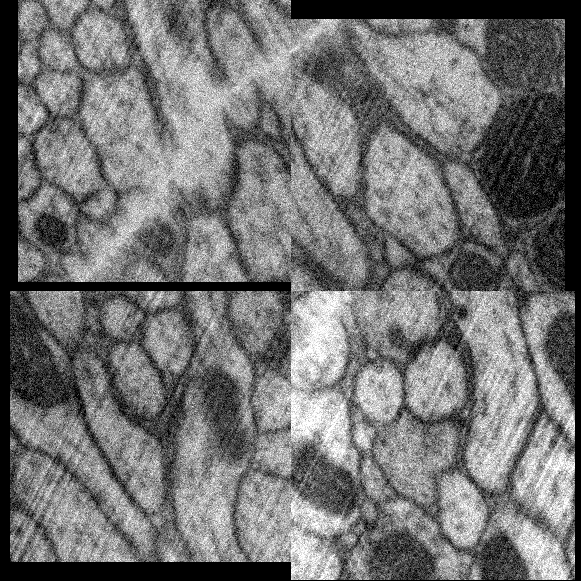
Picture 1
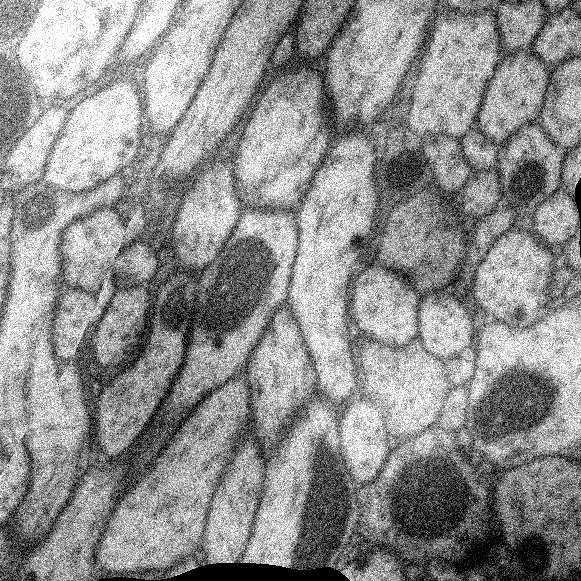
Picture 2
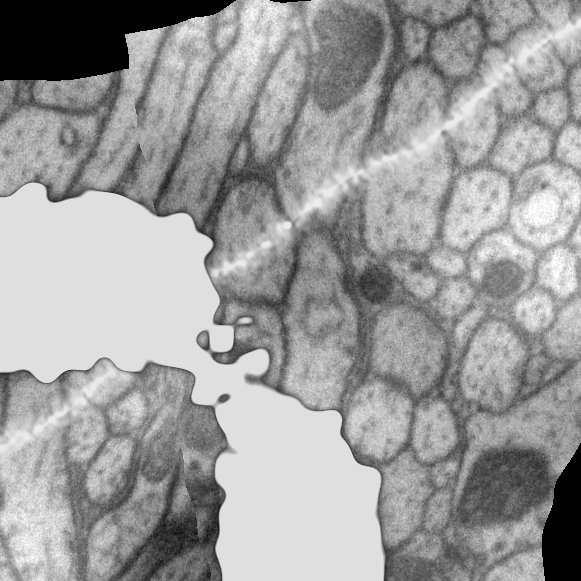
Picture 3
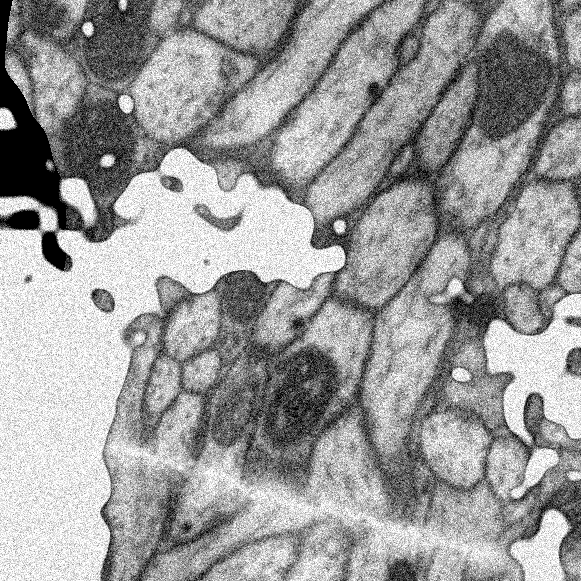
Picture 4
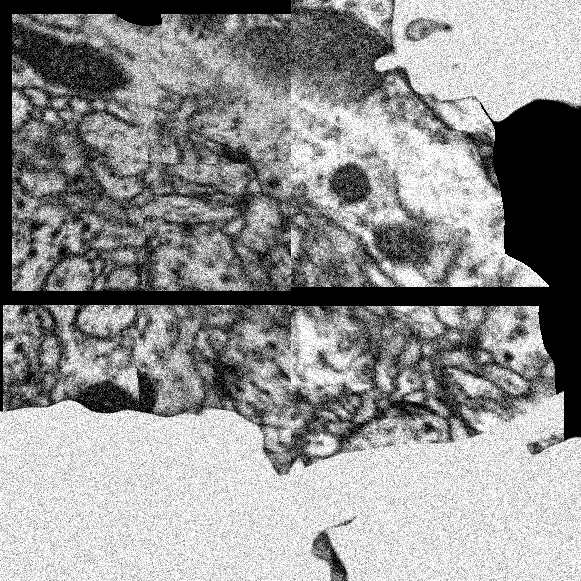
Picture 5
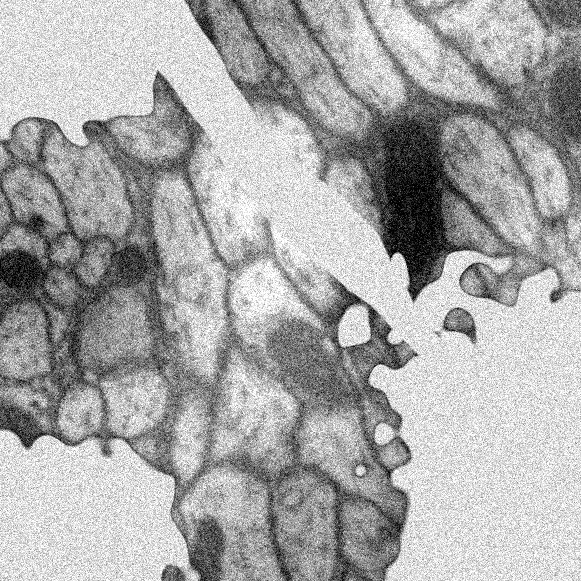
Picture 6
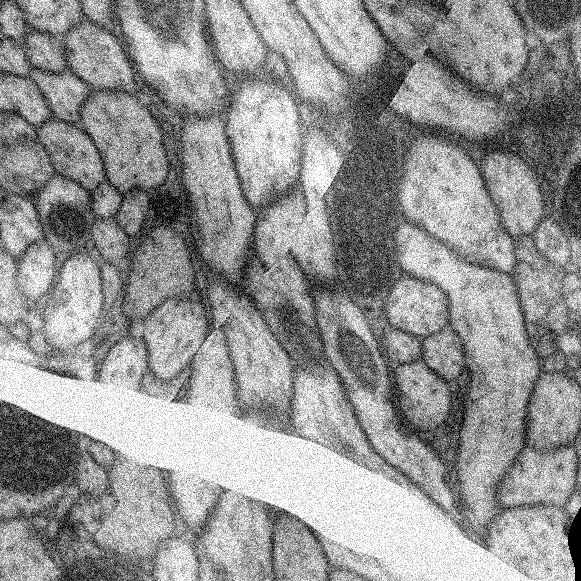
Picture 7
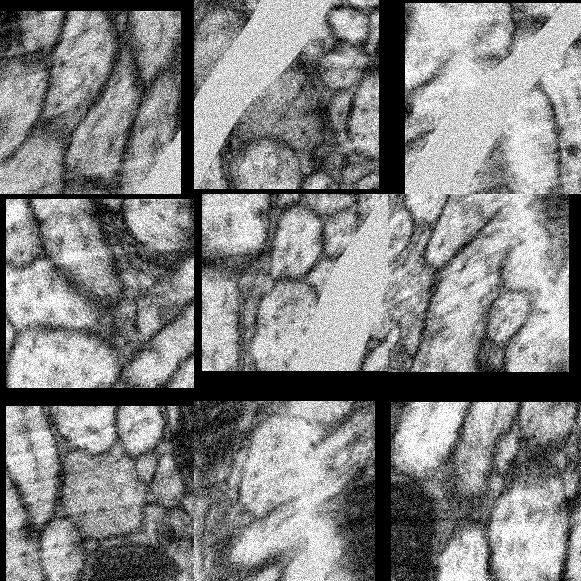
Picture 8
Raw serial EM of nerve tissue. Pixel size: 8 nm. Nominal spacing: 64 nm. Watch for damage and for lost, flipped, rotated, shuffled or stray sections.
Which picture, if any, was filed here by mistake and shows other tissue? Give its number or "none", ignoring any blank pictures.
5

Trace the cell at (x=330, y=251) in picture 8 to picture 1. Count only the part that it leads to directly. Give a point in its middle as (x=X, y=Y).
(x=57, y=53)

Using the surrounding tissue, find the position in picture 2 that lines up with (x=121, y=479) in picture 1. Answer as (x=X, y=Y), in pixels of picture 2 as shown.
(x=144, y=424)

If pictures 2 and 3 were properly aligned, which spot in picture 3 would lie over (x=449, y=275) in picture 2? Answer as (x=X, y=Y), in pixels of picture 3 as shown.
(x=438, y=372)

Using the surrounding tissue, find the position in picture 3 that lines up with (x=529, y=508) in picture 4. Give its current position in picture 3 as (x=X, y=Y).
(x=456, y=470)

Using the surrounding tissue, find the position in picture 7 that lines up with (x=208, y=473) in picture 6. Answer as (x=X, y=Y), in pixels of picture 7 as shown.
(x=217, y=505)

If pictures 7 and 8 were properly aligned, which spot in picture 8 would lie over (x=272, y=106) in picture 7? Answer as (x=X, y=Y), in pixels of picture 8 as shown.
(x=518, y=525)

